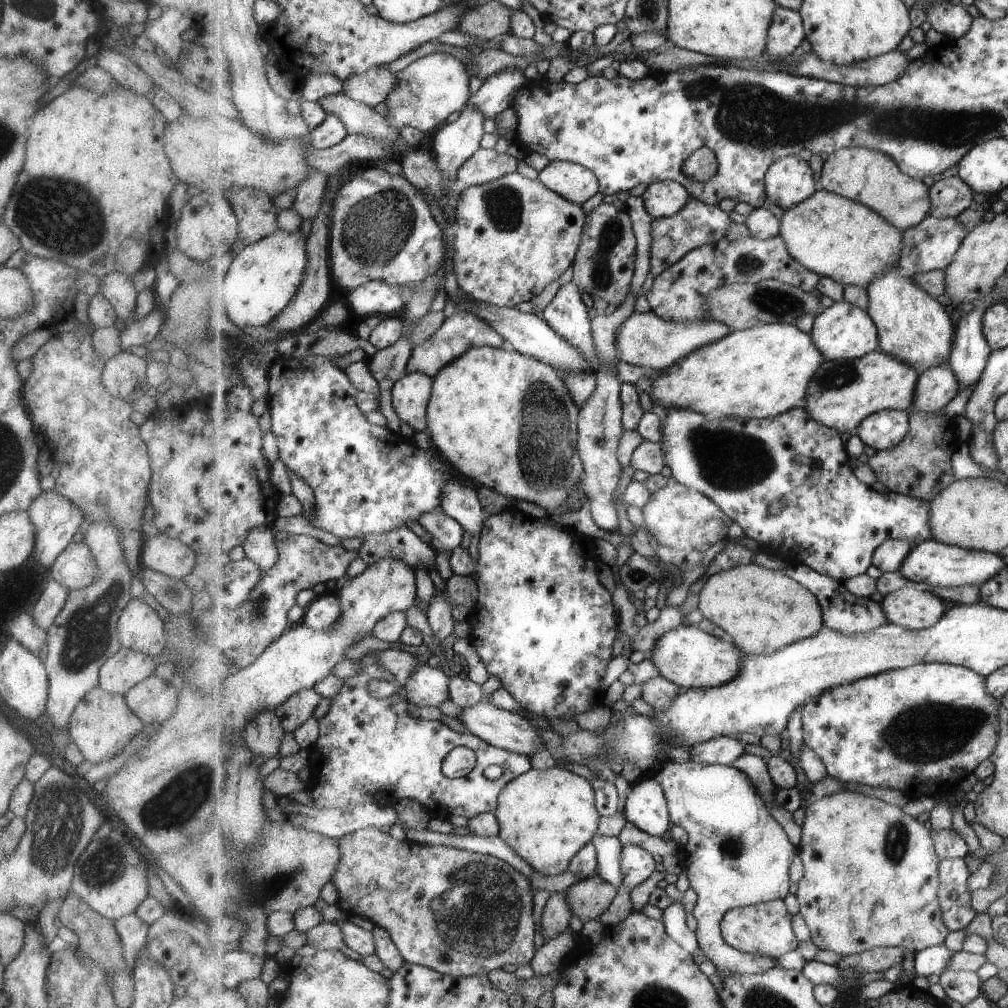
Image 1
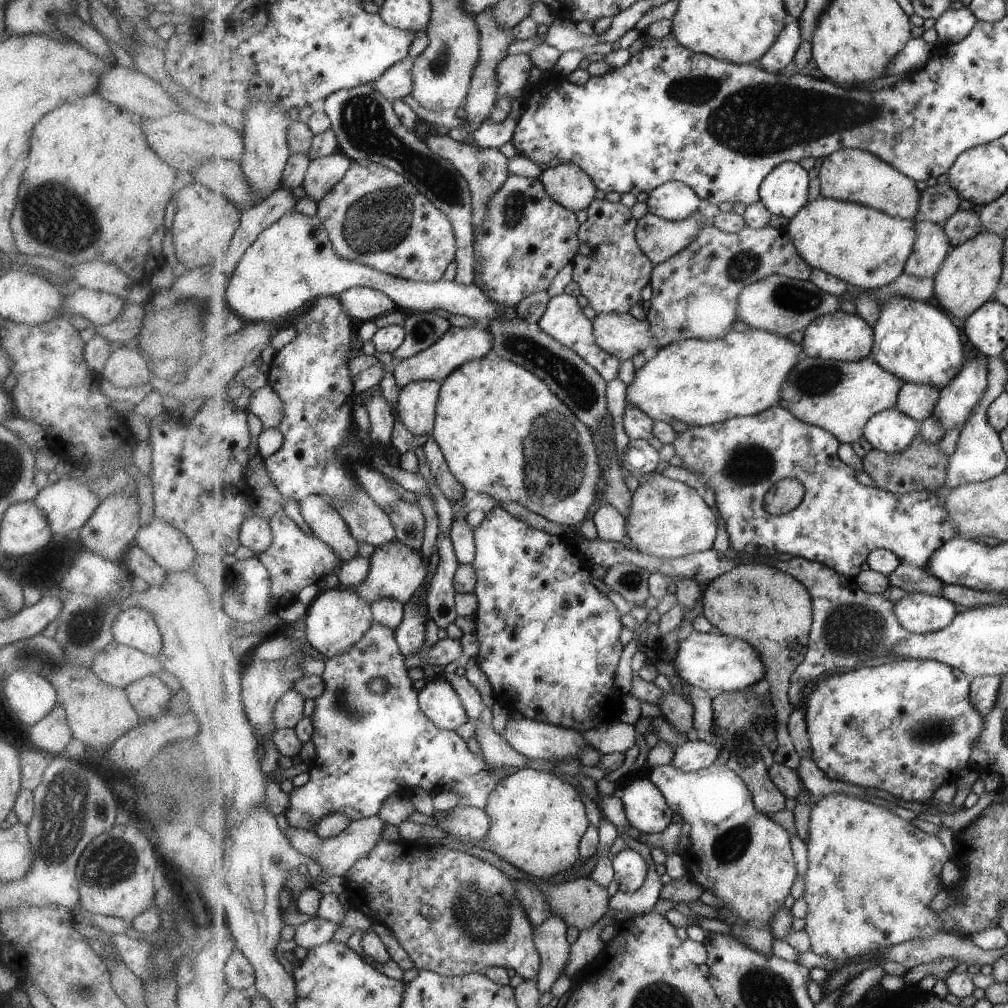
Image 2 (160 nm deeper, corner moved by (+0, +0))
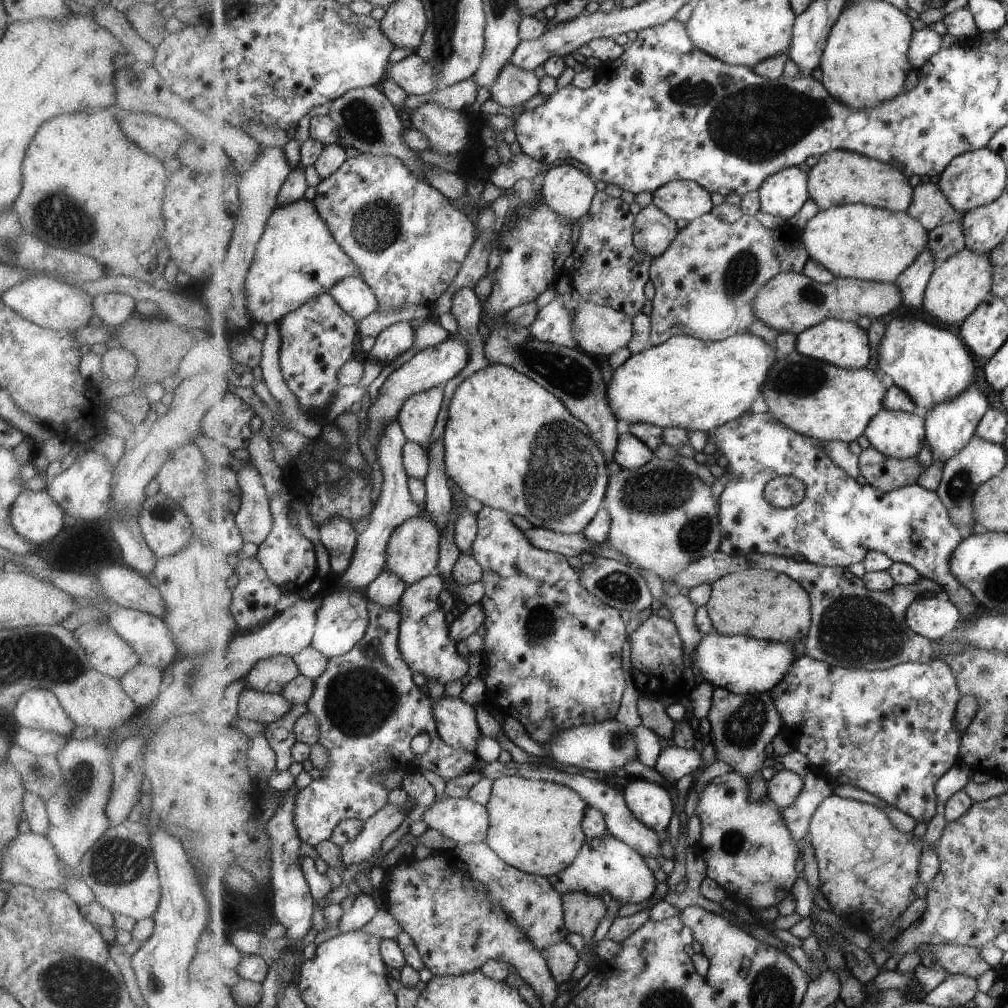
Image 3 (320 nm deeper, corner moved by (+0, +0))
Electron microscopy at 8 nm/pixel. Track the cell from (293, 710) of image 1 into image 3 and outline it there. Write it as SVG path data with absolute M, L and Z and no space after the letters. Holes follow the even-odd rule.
M249 687L237 703L238 719L246 718L269 725L284 719L294 706L281 693L269 693Z

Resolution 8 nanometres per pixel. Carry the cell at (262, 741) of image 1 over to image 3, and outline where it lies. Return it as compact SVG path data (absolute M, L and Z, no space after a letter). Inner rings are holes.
M274 655L261 660L246 680L250 688L282 694L283 688L299 676L299 666L293 657Z

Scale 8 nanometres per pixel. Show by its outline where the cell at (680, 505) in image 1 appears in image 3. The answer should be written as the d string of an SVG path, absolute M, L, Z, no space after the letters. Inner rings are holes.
M654 456L653 460L637 470L613 469L604 501L613 518L609 546L625 556L636 569L651 571L662 580L675 584L674 577L682 574L695 560L720 551L723 539L720 509L711 494L711 486L685 472L685 468L673 460L661 460Z

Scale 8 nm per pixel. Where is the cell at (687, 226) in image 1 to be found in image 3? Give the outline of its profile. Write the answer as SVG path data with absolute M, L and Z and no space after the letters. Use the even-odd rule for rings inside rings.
M655 204L643 208L639 214L636 214L634 228L635 245L653 259L664 255L681 232L679 224L672 217L665 215L665 212Z

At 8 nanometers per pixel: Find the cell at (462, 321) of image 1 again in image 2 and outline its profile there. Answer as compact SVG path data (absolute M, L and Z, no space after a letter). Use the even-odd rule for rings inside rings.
M474 324L472 327L451 327L439 342L433 346L410 356L408 359L395 363L393 375L396 385L405 388L408 384L415 381L444 381L452 375L458 368L461 368L470 360L483 358L491 354L495 340L488 327Z

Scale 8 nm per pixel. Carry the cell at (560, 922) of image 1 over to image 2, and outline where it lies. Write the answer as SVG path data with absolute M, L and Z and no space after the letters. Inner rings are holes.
M555 914L547 922L535 927L534 939L542 956L537 984L543 994L551 990L568 965L572 944L567 940L567 927L561 915Z

